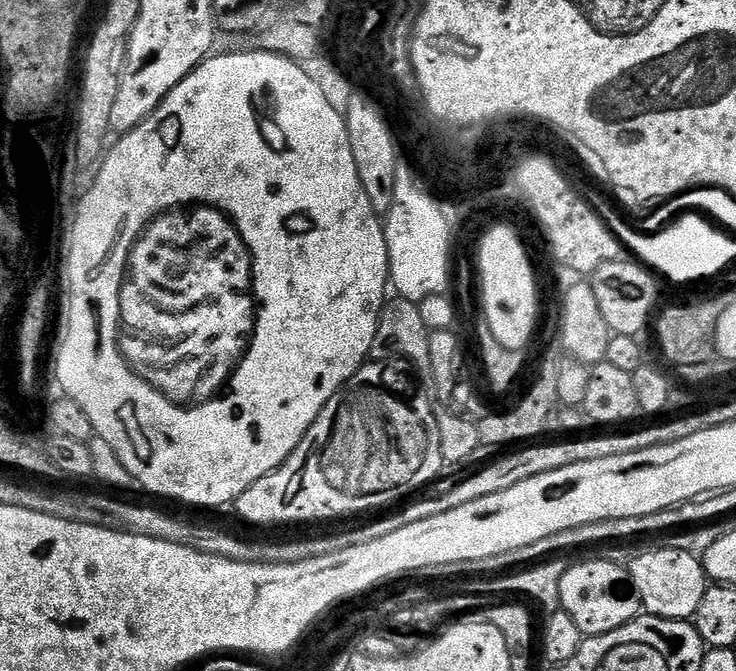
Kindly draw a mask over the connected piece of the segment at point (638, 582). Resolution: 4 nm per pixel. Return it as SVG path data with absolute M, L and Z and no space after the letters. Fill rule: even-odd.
M673 546L656 548L630 560L630 579L643 611L649 616L661 616L667 620L691 621L702 598L710 587L708 575L704 573L704 561L699 555Z

